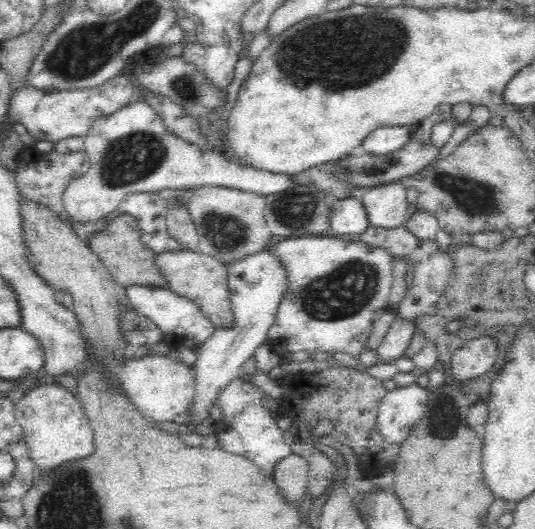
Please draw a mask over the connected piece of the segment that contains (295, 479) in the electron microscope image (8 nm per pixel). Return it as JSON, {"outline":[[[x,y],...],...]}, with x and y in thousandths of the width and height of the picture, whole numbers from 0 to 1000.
{"outline":[[[544,856],[523,866],[516,875],[514,890],[508,896],[527,932],[542,936],[542,943],[564,947],[572,936],[574,896],[578,877],[568,864]]]}

